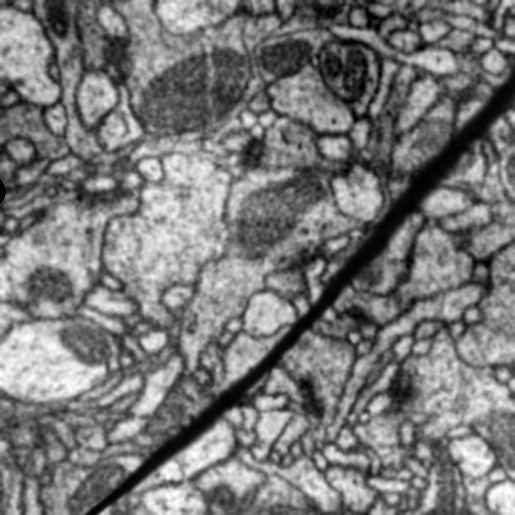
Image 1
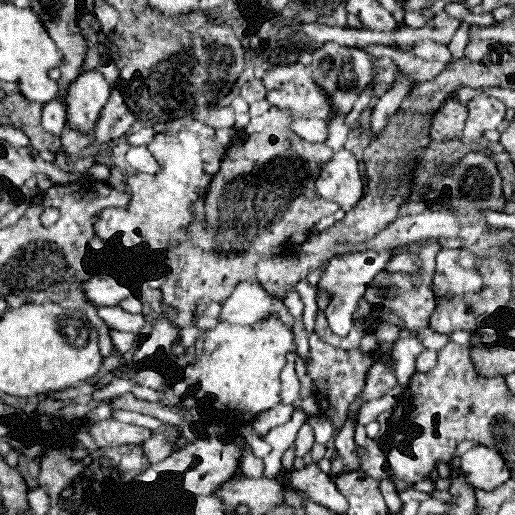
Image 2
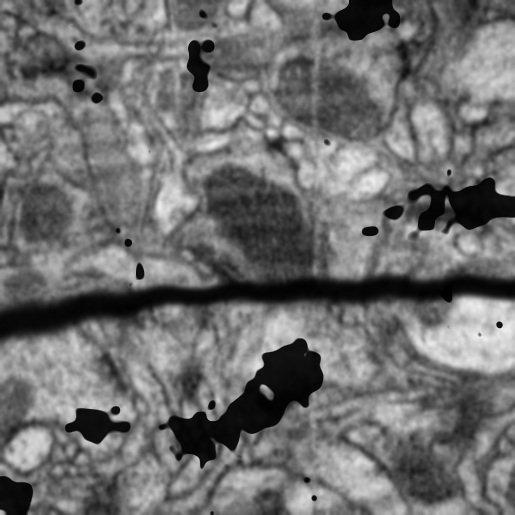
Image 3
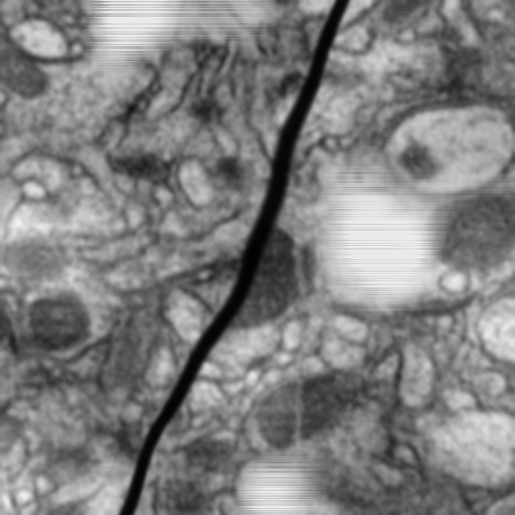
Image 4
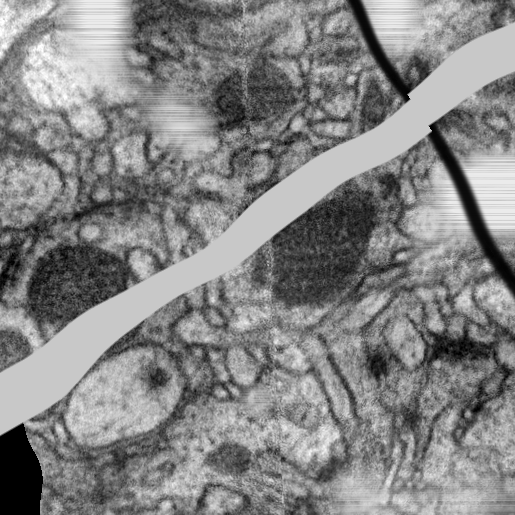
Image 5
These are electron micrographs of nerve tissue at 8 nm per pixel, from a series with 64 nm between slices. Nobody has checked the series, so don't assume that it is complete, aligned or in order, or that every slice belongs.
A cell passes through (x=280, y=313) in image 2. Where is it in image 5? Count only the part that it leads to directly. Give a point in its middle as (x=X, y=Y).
(x=293, y=359)

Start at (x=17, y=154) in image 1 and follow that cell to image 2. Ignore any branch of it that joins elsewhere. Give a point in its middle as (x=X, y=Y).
(x=18, y=138)

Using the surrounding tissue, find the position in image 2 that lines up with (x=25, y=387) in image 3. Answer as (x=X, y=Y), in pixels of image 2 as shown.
(x=487, y=417)

